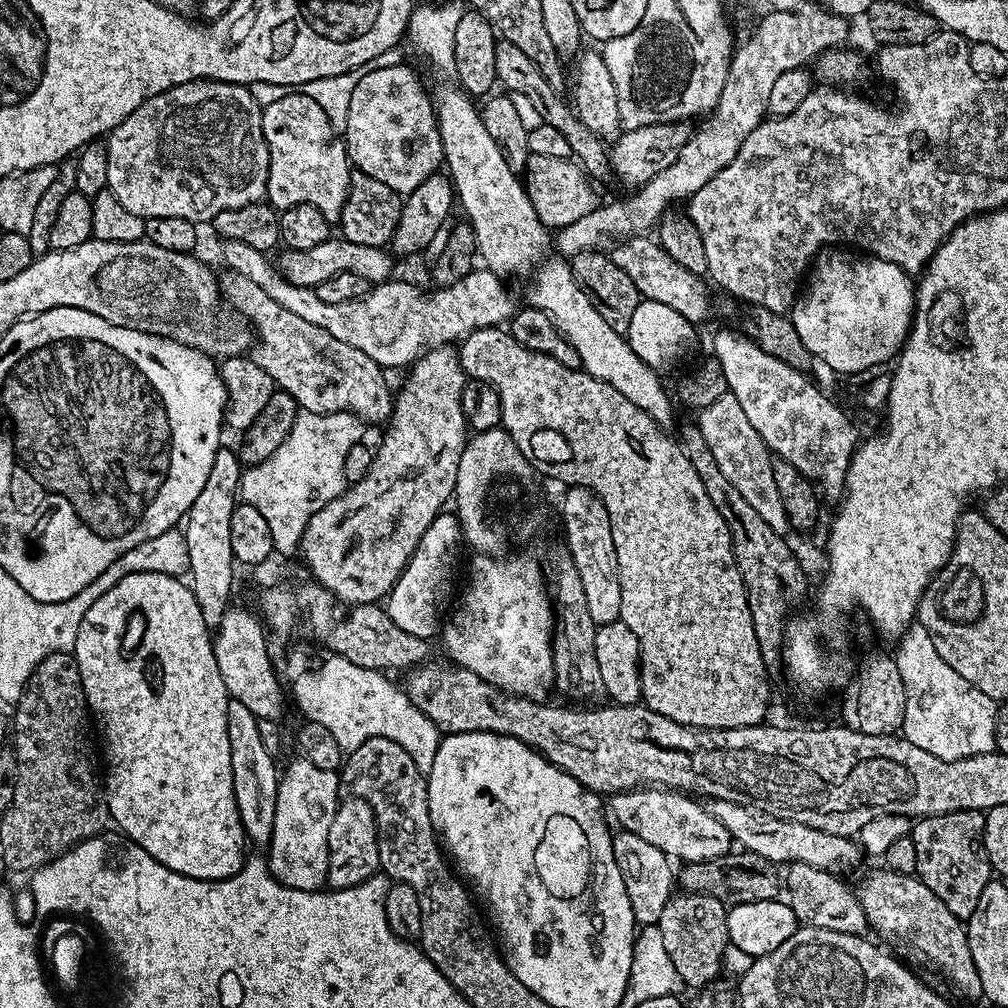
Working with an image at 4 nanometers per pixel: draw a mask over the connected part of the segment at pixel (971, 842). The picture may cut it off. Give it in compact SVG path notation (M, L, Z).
M947 812L941 816L926 816L913 823L910 835L914 851L918 853L916 876L930 886L938 898L942 898L950 914L967 922L978 906L982 890L994 876L984 849L984 812Z

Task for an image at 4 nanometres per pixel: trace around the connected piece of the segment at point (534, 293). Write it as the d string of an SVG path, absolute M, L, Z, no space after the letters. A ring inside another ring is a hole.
M555 258L548 260L536 272L532 280L532 289L528 292L527 303L531 307L545 312L550 322L564 335L578 350L580 368L589 372L594 378L602 382L610 382L614 390L619 390L625 398L630 398L634 406L646 410L650 418L661 426L668 426L672 420L672 404L670 392L660 385L657 373L634 350L630 350L627 339L618 331L609 326L602 314L594 310L594 302L580 289L578 282L574 282L572 265L567 259ZM668 396L669 400L668 401ZM672 403L672 404L671 404Z

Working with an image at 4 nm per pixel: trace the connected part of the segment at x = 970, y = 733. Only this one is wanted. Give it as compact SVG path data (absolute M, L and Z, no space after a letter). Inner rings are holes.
M918 622L908 625L903 636L899 637L894 657L897 662L899 673L906 688L906 712L902 729L903 739L914 742L921 750L934 754L934 758L943 760L961 760L971 756L981 756L993 751L996 746L996 714L998 711L997 701L991 700L982 690L978 690L954 666L950 666L934 650L934 642L930 634Z

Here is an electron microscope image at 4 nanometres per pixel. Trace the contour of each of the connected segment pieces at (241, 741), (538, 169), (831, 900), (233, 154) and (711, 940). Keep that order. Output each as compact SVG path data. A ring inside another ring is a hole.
M229 699L226 710L226 734L230 734L230 770L234 770L234 798L240 811L240 819L246 822L249 841L266 842L272 836L274 810L278 802L278 786L281 773L276 772L277 757L266 750L258 734L258 720L243 702Z
M531 154L524 167L522 179L524 189L528 191L528 197L538 218L549 230L570 226L570 222L589 216L598 207L598 199L596 200L595 194L592 193L593 185L575 159L549 158L547 154Z
M790 864L786 868L786 892L789 892L790 903L799 923L806 928L818 930L834 930L838 934L850 934L851 936L864 936L869 931L868 919L860 905L860 897L855 891L852 892L840 881L839 875L831 872L823 872L820 868L806 866L805 864Z
M191 80L186 82L182 86L174 86L170 90L166 90L162 94L158 94L154 98L150 98L146 102L142 102L142 106L138 106L138 110L134 110L134 114L127 116L122 123L120 123L117 128L112 129L111 132L107 133L106 136L106 147L108 149L108 162L107 167L108 179L107 191L114 194L114 198L118 198L118 202L122 202L122 206L126 206L126 210L130 210L130 214L135 216L149 217L157 216L158 218L186 218L193 222L210 222L218 214L222 214L222 210L238 210L238 206L250 206L251 204L261 203L267 197L268 194L268 171L270 170L270 150L268 149L268 143L264 137L264 131L262 130L262 118L264 113L262 111L262 105L257 102L252 97L251 87L242 84L231 84L230 82L222 82L221 80Z
M685 891L670 897L666 902L666 910L662 910L658 927L662 930L666 954L670 954L670 962L674 962L674 970L678 970L681 981L687 987L689 984L692 990L707 988L719 977L716 975L724 964L724 951L730 948L728 911L718 898Z

